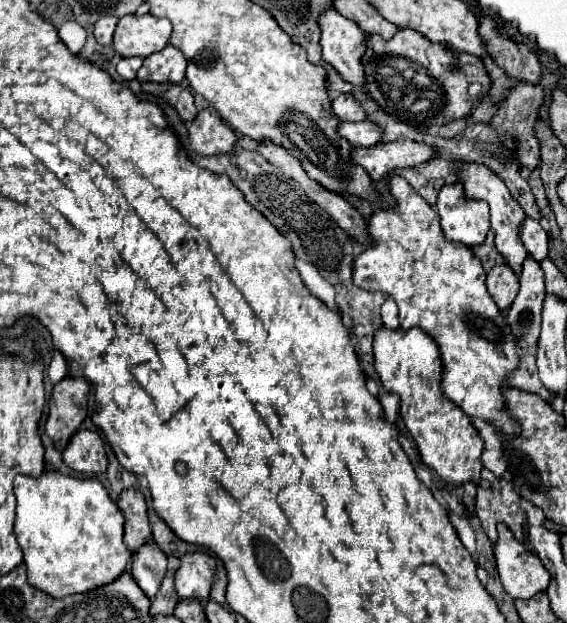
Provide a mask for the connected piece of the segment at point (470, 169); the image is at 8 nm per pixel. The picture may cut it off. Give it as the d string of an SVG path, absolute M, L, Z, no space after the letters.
M460 163L460 165L456 165L456 171L458 171L458 181L464 183L466 197L488 201L488 205L490 205L490 223L492 223L492 229L496 233L496 249L500 251L502 257L506 257L506 263L512 267L512 271L516 275L520 275L522 273L522 261L528 257L528 251L524 249L524 243L520 241L520 225L526 219L524 209L510 195L504 181L496 173L492 173L488 167L478 165L478 163Z

